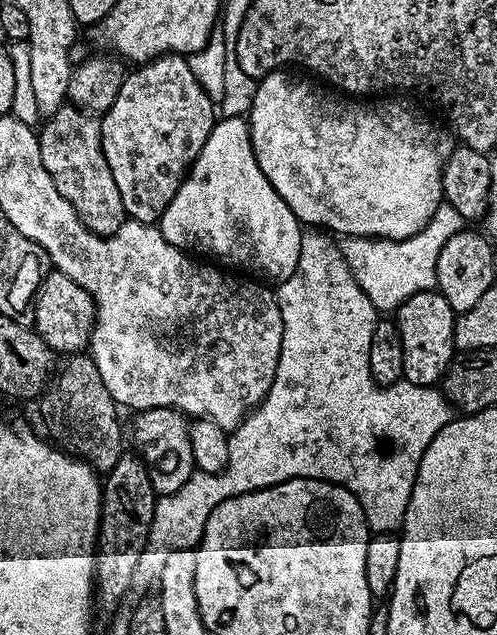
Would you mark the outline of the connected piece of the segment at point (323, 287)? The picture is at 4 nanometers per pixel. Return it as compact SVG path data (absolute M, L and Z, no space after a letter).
M309 230L302 235L299 262L295 266L295 274L291 274L291 278L280 281L275 295L283 318L283 346L279 350L279 366L275 366L275 378L271 382L271 388L267 390L267 394L261 399L261 403L242 420L241 425L228 433L227 466L222 472L194 471L193 477L187 482L183 482L183 486L179 486L179 490L175 490L175 494L162 496L158 499L155 506L155 518L151 522L149 541L143 550L143 554L139 554L139 563L135 565L135 574L131 578L131 592L134 597L148 597L152 593L149 591L152 588L154 591L160 585L163 562L167 562L167 554L184 548L196 549L200 545L201 535L205 533L207 526L207 518L211 514L211 510L215 510L215 506L219 506L224 500L242 496L245 492L253 492L256 488L269 488L272 484L282 484L285 480L296 480L298 478L302 480L328 480L331 484L339 484L359 502L370 533L396 533L405 523L407 506L411 502L411 490L415 486L419 462L423 462L423 450L427 450L427 446L431 446L431 438L435 438L435 434L439 434L439 430L443 430L443 426L447 426L450 420L454 419L454 409L445 399L444 391L438 390L436 387L424 388L418 384L412 384L410 380L404 378L398 380L396 384L384 386L373 382L373 375L369 366L371 330L375 330L379 313L377 307L371 302L371 298L367 298L367 294L363 294L359 282L355 282L355 278L343 258L341 249L335 243L332 235L321 230Z

